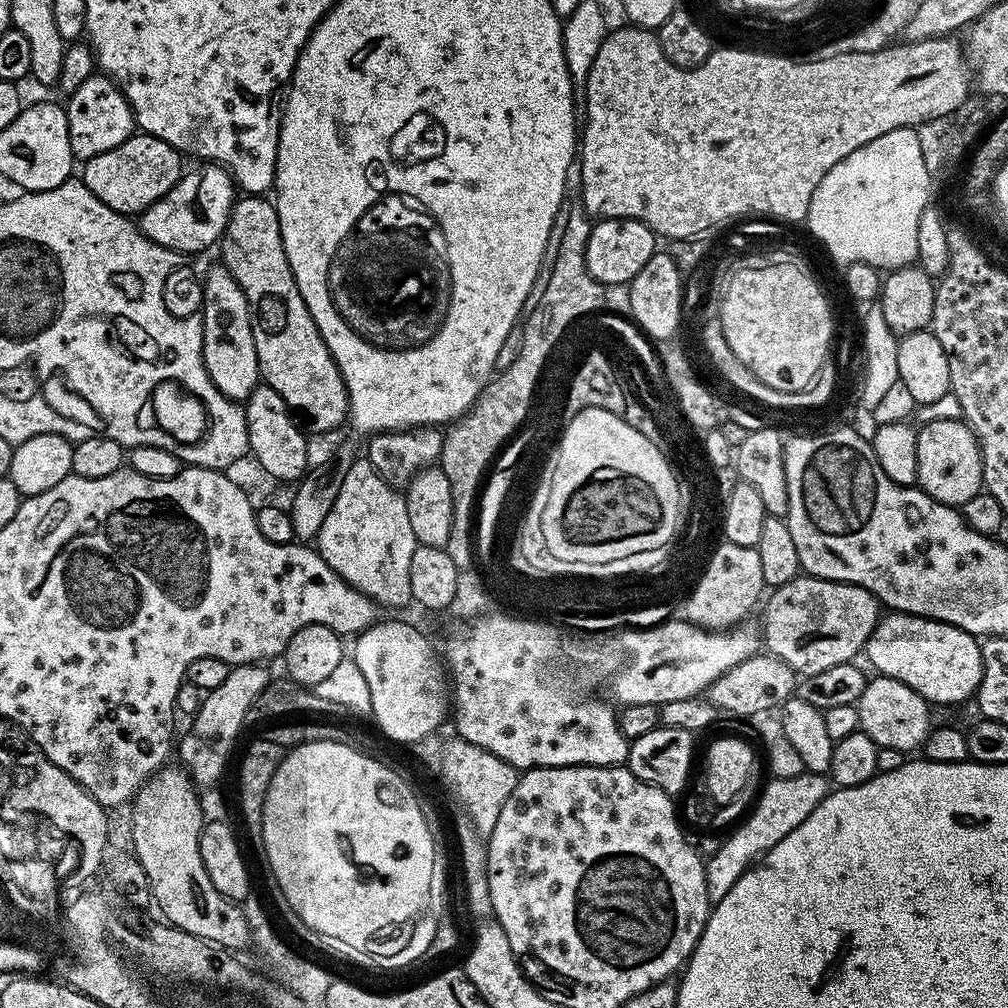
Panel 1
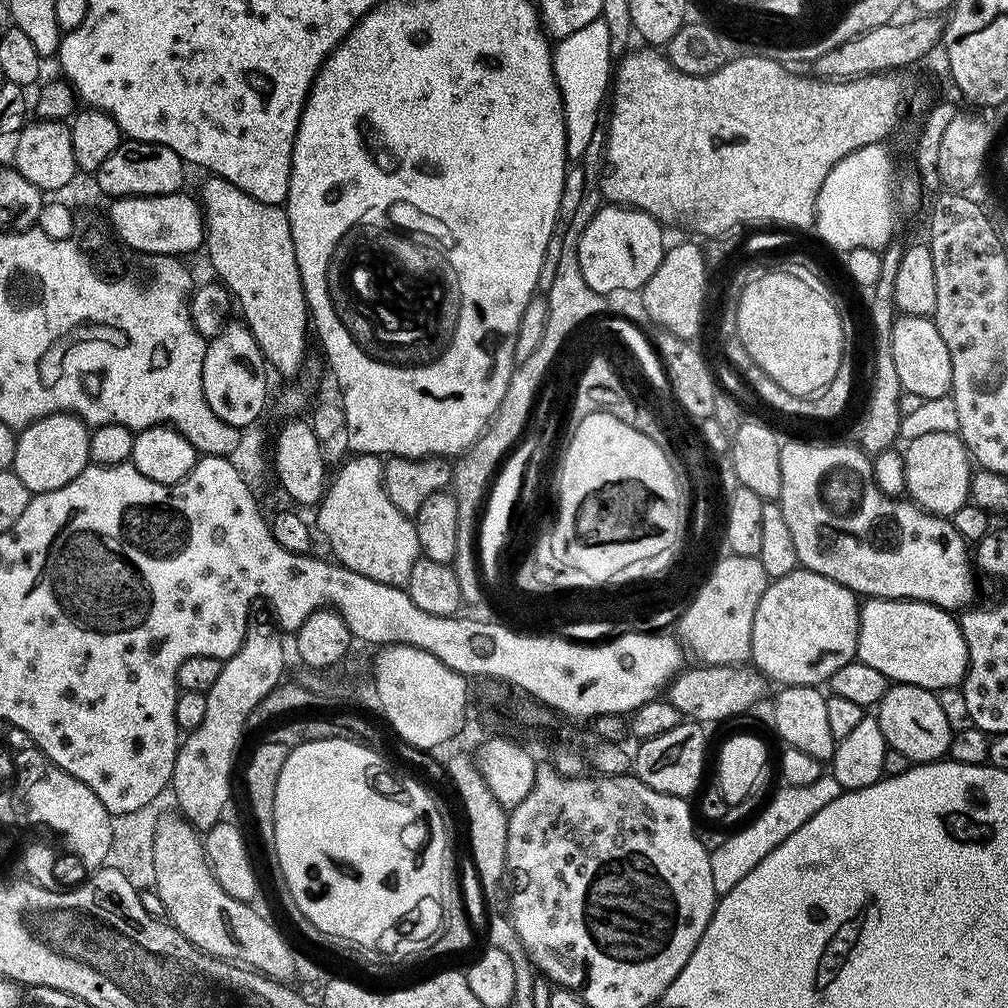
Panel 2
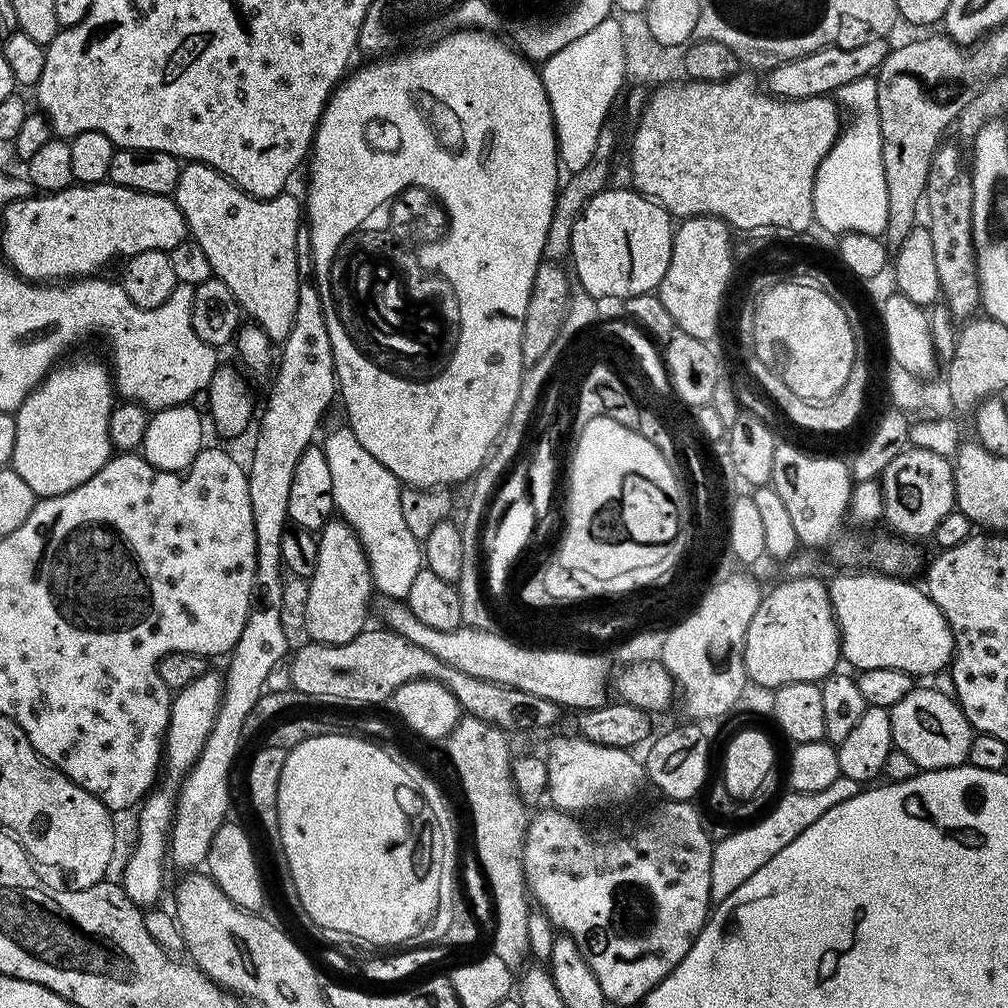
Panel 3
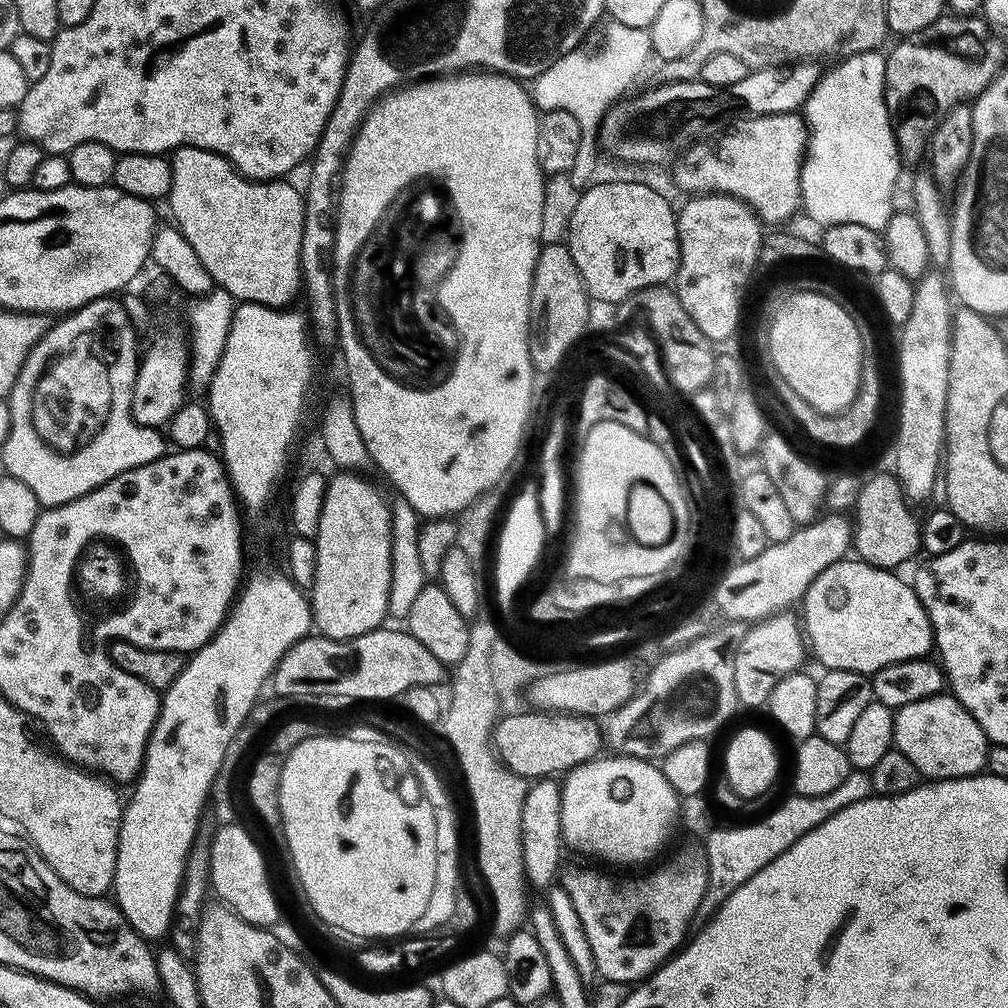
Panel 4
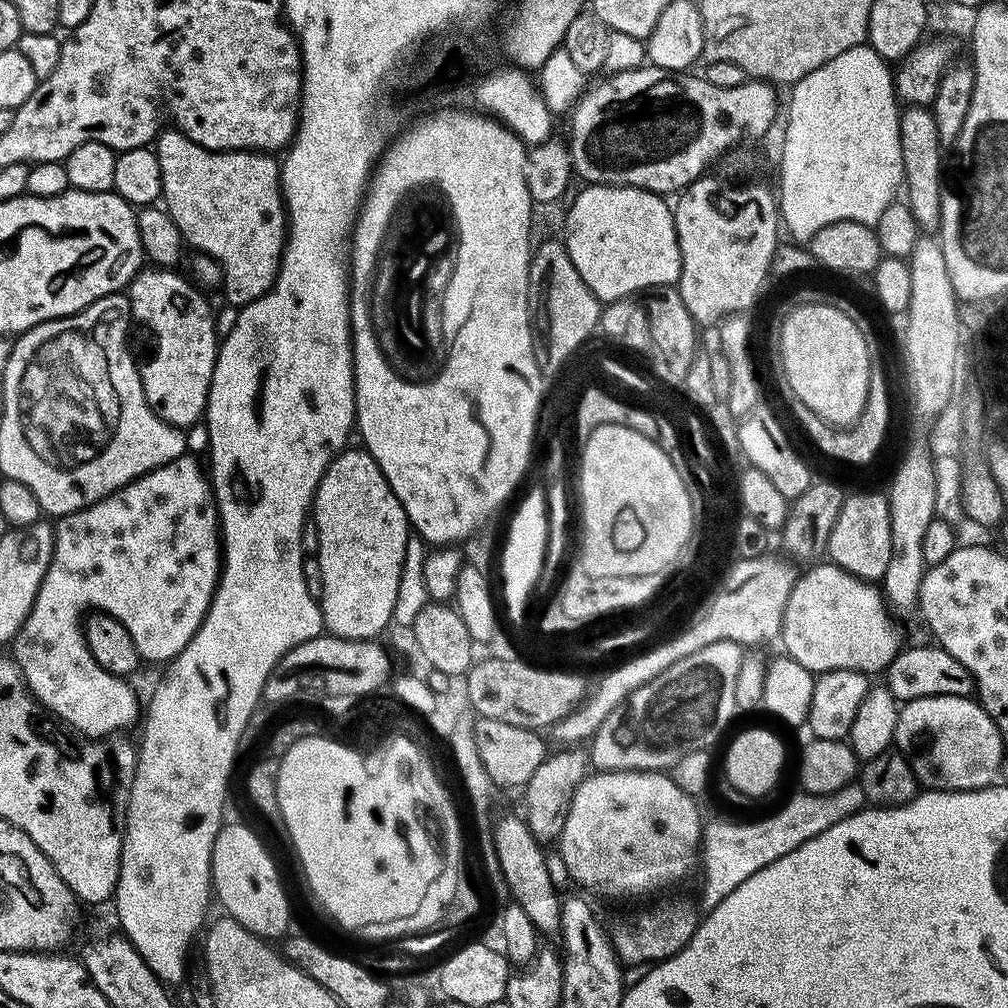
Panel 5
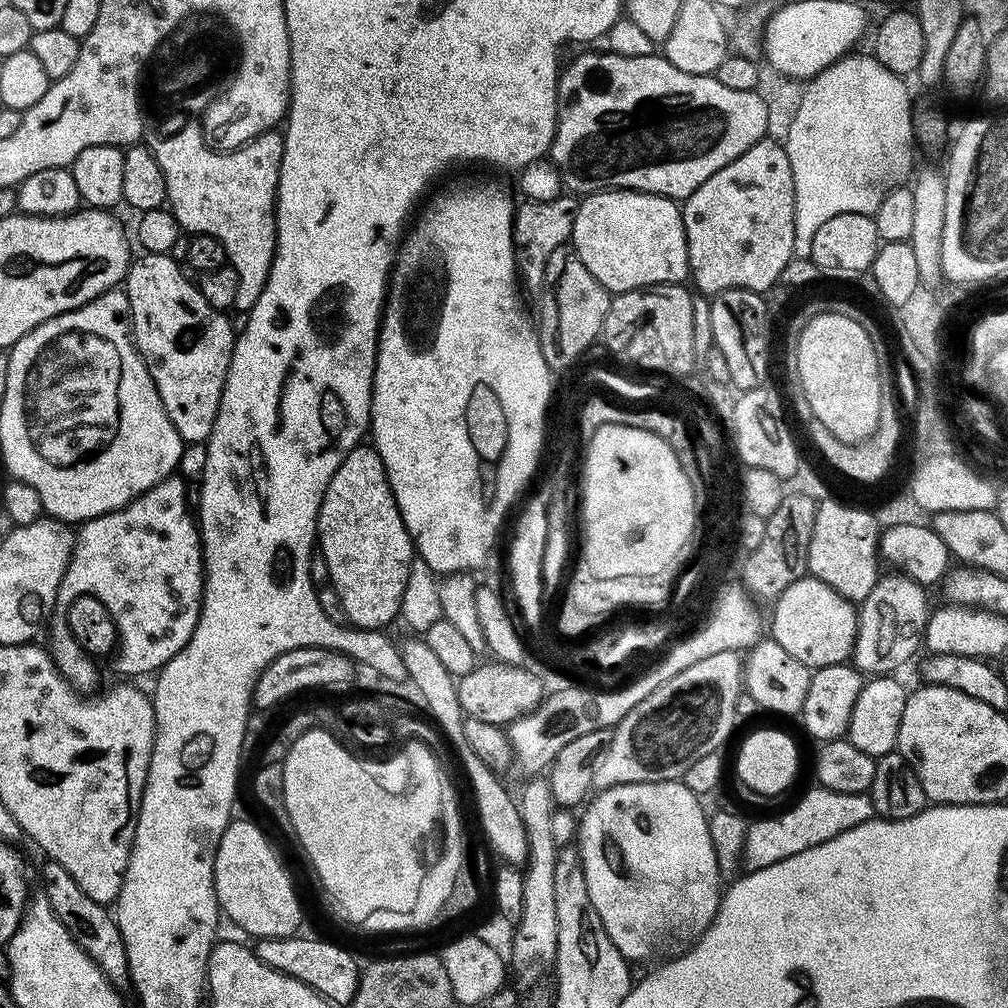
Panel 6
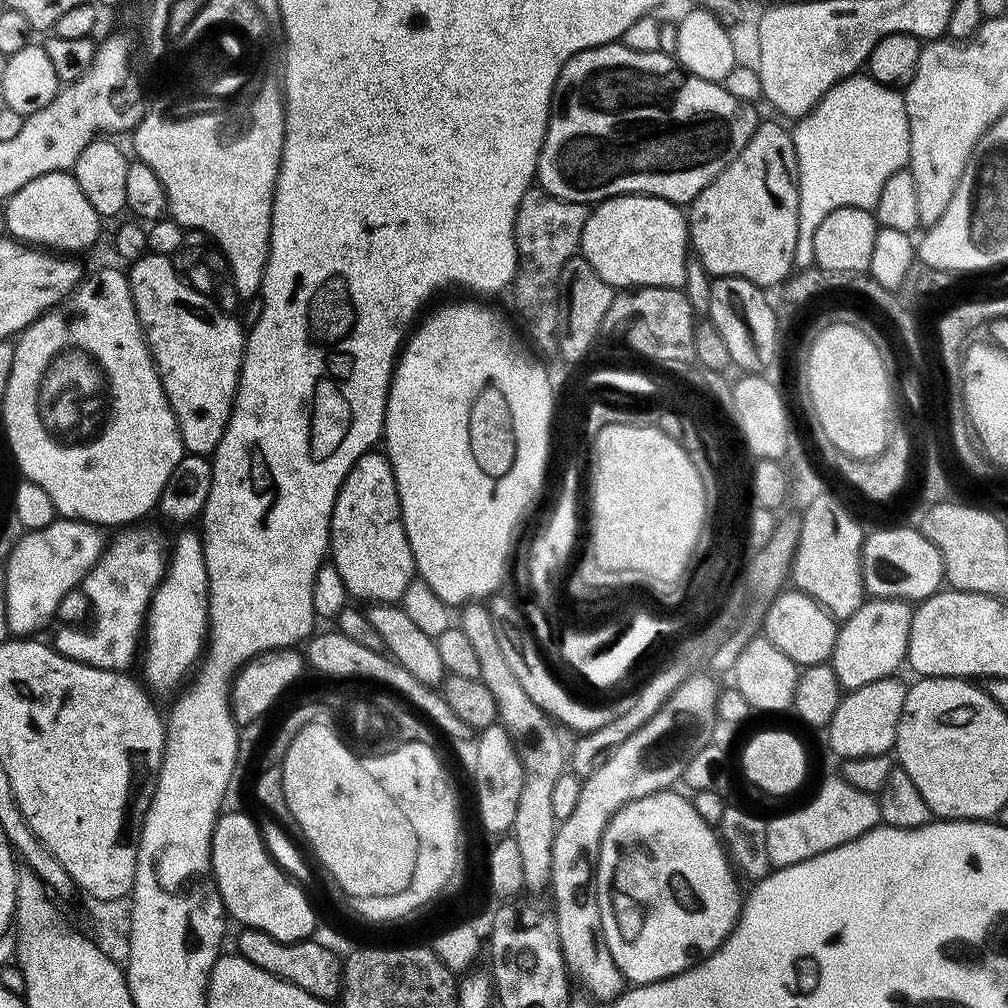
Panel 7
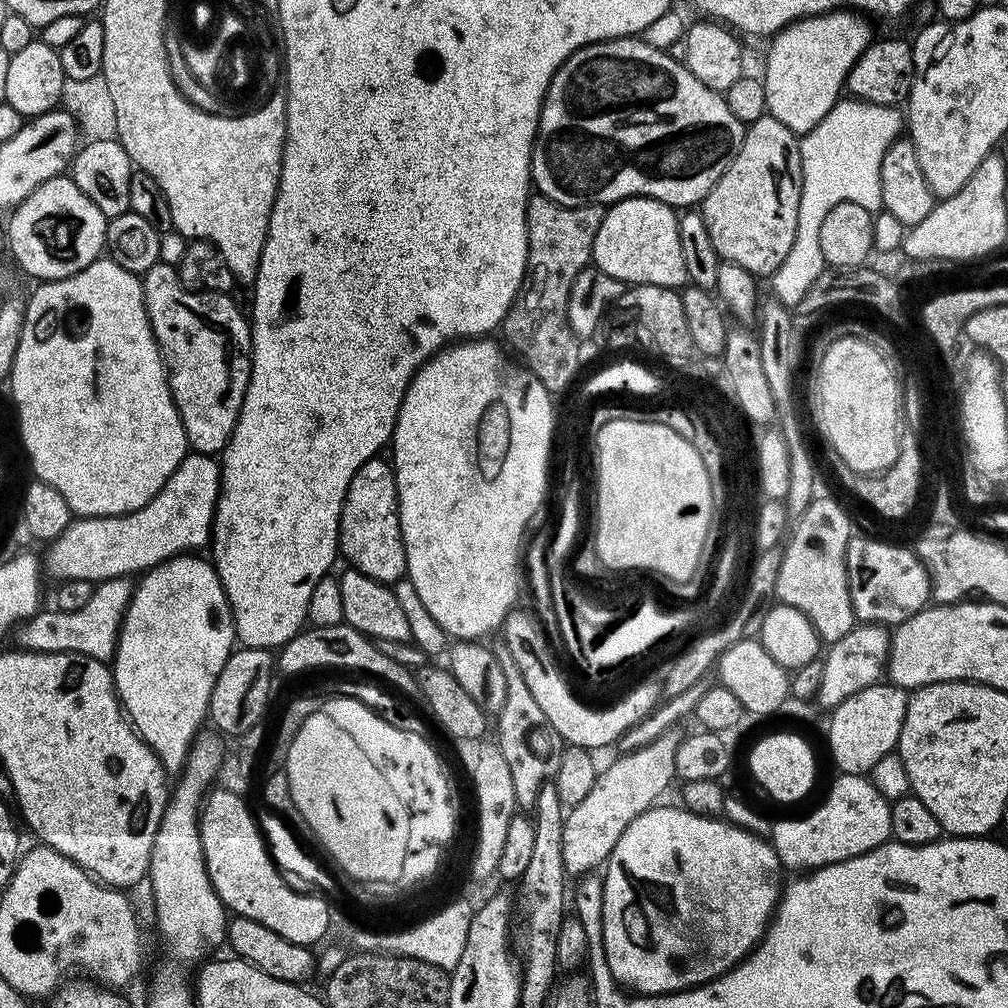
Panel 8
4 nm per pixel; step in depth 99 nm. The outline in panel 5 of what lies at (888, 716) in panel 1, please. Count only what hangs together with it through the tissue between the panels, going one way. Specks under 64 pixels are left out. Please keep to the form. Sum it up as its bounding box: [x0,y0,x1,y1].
[895,696,1006,792]

